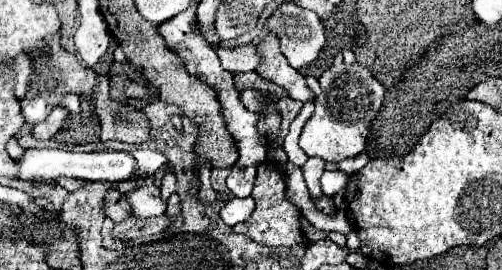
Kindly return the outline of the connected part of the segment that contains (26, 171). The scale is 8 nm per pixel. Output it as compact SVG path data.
M26 149L22 161L18 161L20 165L20 177L26 181L54 181L64 175L64 177L78 177L78 179L86 179L86 181L108 181L108 183L116 183L116 181L126 181L132 179L132 173L136 171L136 159L128 153L128 151L92 151L92 153L72 153L72 151L60 151L60 149Z

